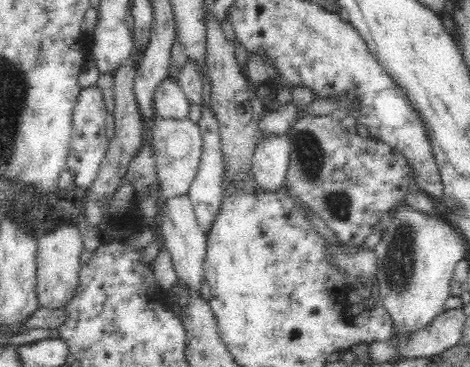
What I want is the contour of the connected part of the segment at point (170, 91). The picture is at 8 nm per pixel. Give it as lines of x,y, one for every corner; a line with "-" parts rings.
165,78
153,92
153,107
159,117
185,119
191,105
178,82

